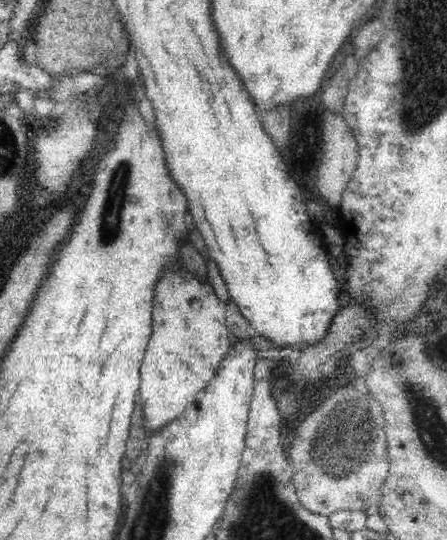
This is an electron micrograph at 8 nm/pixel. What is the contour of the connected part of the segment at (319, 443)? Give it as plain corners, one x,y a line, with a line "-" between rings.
349,386
348,388
332,388
329,398
325,399
301,422
291,436
289,457
294,470
293,484
299,505
315,515
329,518
338,510
365,510
378,502
380,486
387,476
387,441
385,440
384,419
381,407
373,396
360,396

